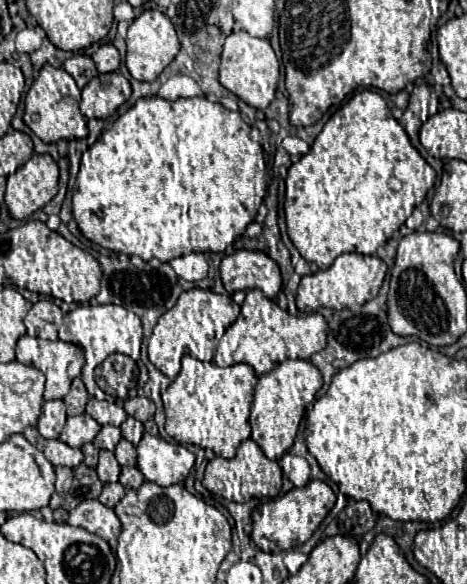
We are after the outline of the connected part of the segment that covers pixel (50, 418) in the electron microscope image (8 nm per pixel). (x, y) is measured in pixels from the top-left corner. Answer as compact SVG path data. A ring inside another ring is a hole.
M60 399L46 401L42 405L42 413L38 419L38 431L44 439L58 439L60 431L66 423L66 407Z

